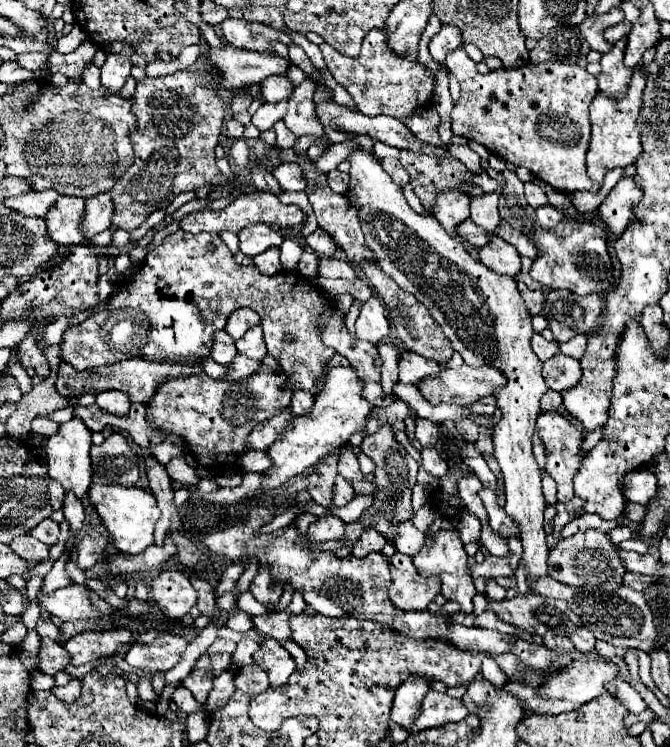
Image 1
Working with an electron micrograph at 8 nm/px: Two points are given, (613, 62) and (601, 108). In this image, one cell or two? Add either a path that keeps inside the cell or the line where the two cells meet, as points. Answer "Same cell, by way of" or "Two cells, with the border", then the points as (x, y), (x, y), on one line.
Two cells, with the border (598, 92), (602, 92), (605, 96), (607, 96), (607, 98), (612, 98), (613, 100), (624, 99), (626, 91), (629, 89), (629, 84), (634, 69)

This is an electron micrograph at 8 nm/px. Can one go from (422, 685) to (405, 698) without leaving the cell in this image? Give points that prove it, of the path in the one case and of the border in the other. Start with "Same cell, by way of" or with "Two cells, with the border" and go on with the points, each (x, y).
Same cell, by way of (412, 689)

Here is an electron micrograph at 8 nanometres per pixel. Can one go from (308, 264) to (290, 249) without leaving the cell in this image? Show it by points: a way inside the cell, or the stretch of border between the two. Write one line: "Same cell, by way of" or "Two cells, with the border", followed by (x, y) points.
Two cells, with the border (296, 271), (299, 260), (301, 259), (301, 256), (306, 251), (307, 248)

